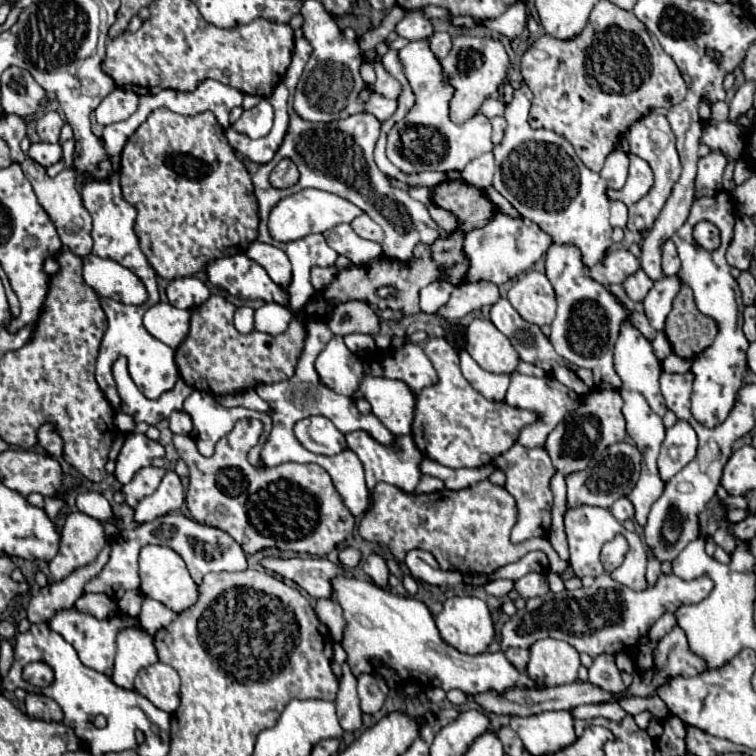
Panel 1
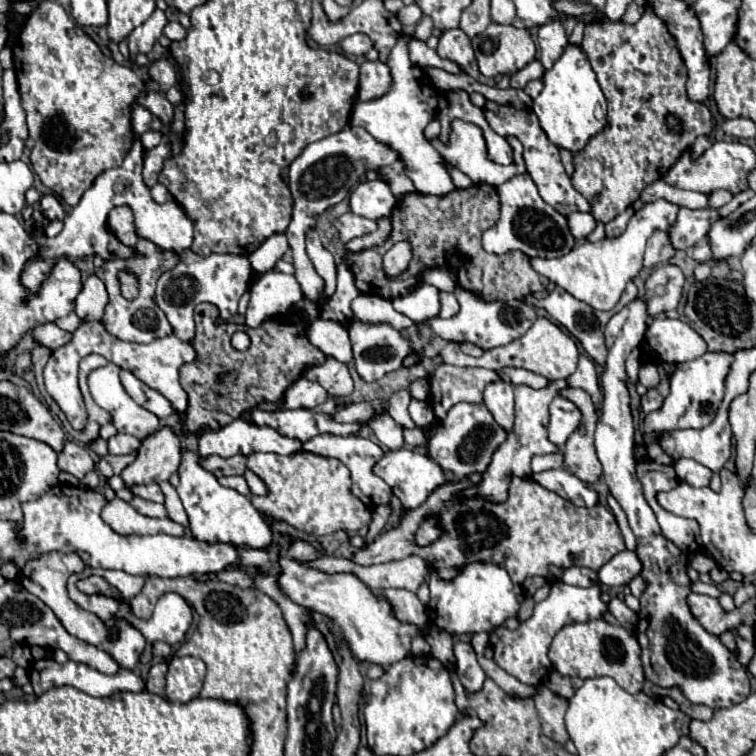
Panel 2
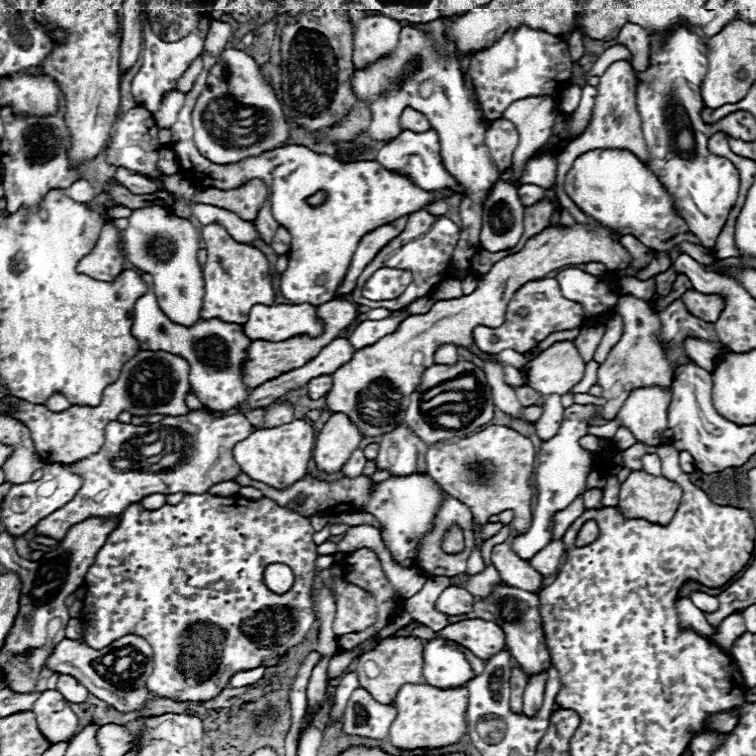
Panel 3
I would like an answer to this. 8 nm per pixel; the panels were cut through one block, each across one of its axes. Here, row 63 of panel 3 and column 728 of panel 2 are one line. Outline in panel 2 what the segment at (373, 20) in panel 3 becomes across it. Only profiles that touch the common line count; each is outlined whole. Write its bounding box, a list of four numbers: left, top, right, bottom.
[644,352,734,444]

